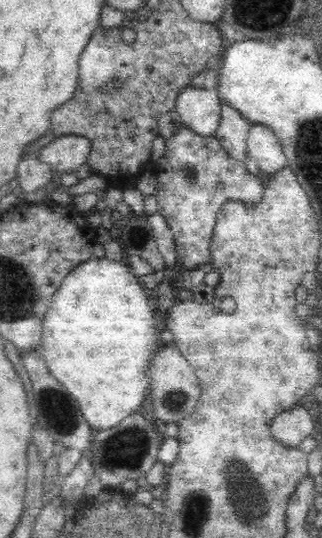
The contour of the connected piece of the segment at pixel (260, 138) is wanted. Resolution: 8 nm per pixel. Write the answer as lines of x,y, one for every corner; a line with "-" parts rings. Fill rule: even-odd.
262,124
249,126
247,155
256,162
260,176
268,178
287,168
287,158
273,130

